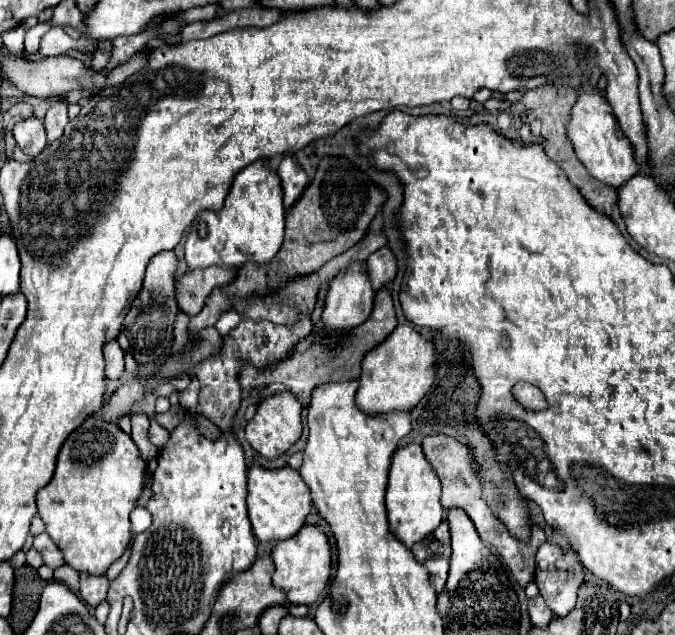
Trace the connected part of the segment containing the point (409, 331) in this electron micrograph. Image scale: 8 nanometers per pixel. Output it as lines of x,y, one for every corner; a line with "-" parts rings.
398,325
392,335
362,359
356,405
368,415
410,411
410,399
424,397
434,381
434,345
408,325

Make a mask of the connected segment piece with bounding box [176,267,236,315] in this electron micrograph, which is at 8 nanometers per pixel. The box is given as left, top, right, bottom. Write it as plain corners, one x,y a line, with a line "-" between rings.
208,267
186,271
182,277
176,279
176,299
178,307
186,315
196,315
204,307
204,299
212,293
214,287
226,285
236,277
234,269
224,267

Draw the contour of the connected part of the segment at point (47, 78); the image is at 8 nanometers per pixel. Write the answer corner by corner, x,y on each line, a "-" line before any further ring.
56,55
56,57
44,57
40,61
28,61
24,57
6,57
2,61
2,69
4,69
4,77
10,79
20,91
24,91
26,95
32,97
64,97
74,89
102,89
106,83
106,77
110,75
110,71
106,69
92,69
88,65
84,65
80,59
74,59
70,55

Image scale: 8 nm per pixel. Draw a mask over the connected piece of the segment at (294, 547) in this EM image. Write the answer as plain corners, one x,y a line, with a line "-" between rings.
304,525
294,537
274,545
272,561
276,567
272,583
286,591
288,601
294,605
312,605
318,601
330,579
332,547
328,543
328,535
322,531
320,525

